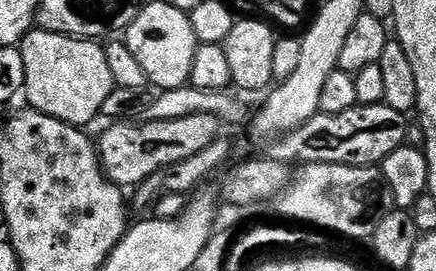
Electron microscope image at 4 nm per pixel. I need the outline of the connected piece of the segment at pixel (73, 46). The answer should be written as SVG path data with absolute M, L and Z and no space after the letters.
M33 28L24 35L21 49L25 61L23 93L28 96L27 105L50 116L53 123L85 128L101 117L103 105L117 85L107 63L105 47L84 36L72 37L71 33L59 34L47 28Z

